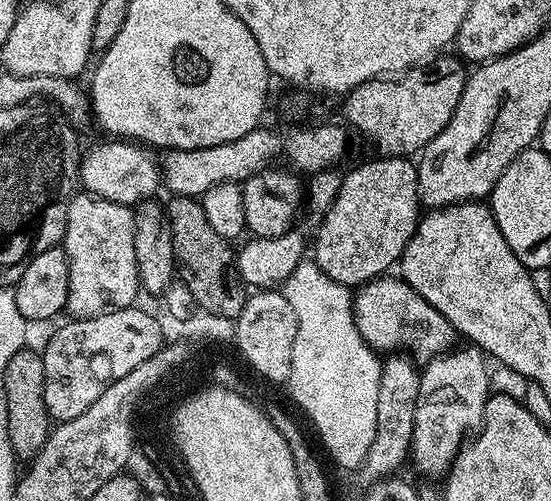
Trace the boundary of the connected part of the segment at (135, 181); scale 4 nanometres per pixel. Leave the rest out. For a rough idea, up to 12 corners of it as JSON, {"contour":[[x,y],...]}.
{"contour":[[137,141],[81,157],[88,194],[132,208],[162,186],[159,159]]}

